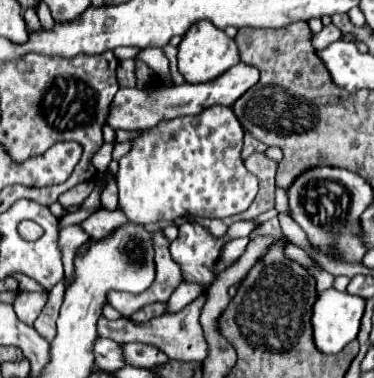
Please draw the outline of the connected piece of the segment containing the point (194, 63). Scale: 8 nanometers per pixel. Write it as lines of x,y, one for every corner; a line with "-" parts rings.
208,21
196,23
180,41
178,45
178,71
188,83
208,83
220,77
224,71
240,63
238,47
234,39
230,39
222,29
212,27

